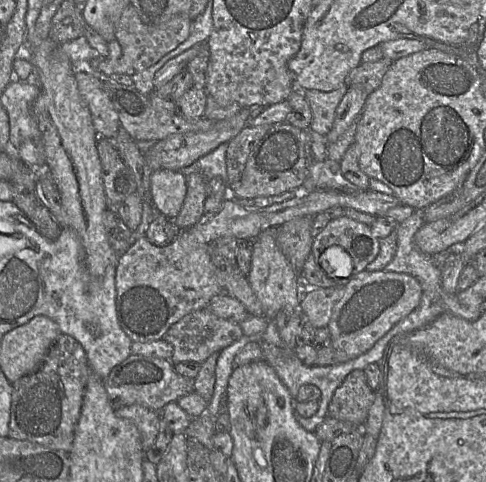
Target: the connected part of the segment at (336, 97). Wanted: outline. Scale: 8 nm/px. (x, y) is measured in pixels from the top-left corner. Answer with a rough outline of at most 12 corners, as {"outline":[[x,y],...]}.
{"outline":[[348,84],[331,92],[302,91],[310,128],[326,136]]}

